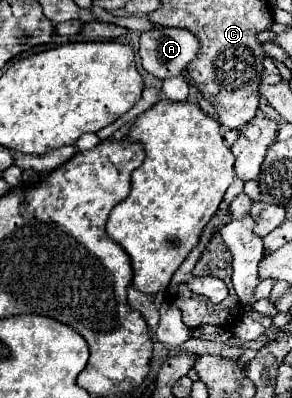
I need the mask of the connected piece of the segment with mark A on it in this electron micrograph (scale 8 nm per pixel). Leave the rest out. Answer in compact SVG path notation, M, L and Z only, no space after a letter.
M156 27L140 37L142 67L158 79L182 75L186 65L198 55L198 39L188 29Z

